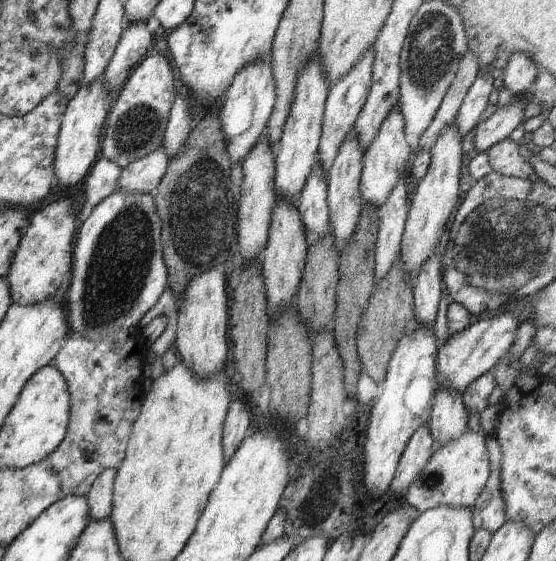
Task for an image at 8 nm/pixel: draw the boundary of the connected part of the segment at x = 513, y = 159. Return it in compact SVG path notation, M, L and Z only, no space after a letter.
M510 138L491 146L486 154L493 170L507 177L528 179L534 176L534 169L523 159L519 147Z

